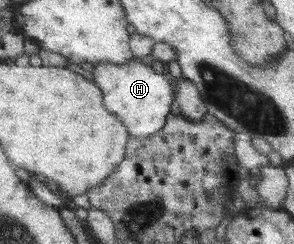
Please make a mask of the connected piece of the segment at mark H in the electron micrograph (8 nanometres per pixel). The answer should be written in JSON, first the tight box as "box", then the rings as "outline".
{"box":[91,58,172,141],"outline":[[[134,58],[124,65],[110,62],[97,64],[92,70],[91,78],[101,86],[105,94],[106,108],[118,114],[124,125],[128,127],[131,136],[139,137],[142,141],[164,127],[172,103],[172,88],[164,74],[156,73],[150,65]]]}

